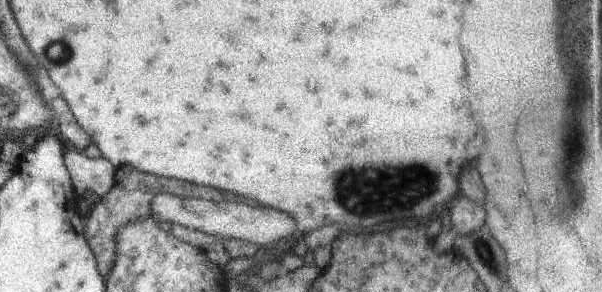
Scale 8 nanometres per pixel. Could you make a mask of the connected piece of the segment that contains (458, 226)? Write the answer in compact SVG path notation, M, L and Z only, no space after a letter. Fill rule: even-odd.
M463 195L454 198L447 209L452 212L453 231L460 236L465 236L486 225L487 214L484 213L484 209L486 207L482 207L482 203L477 204Z

